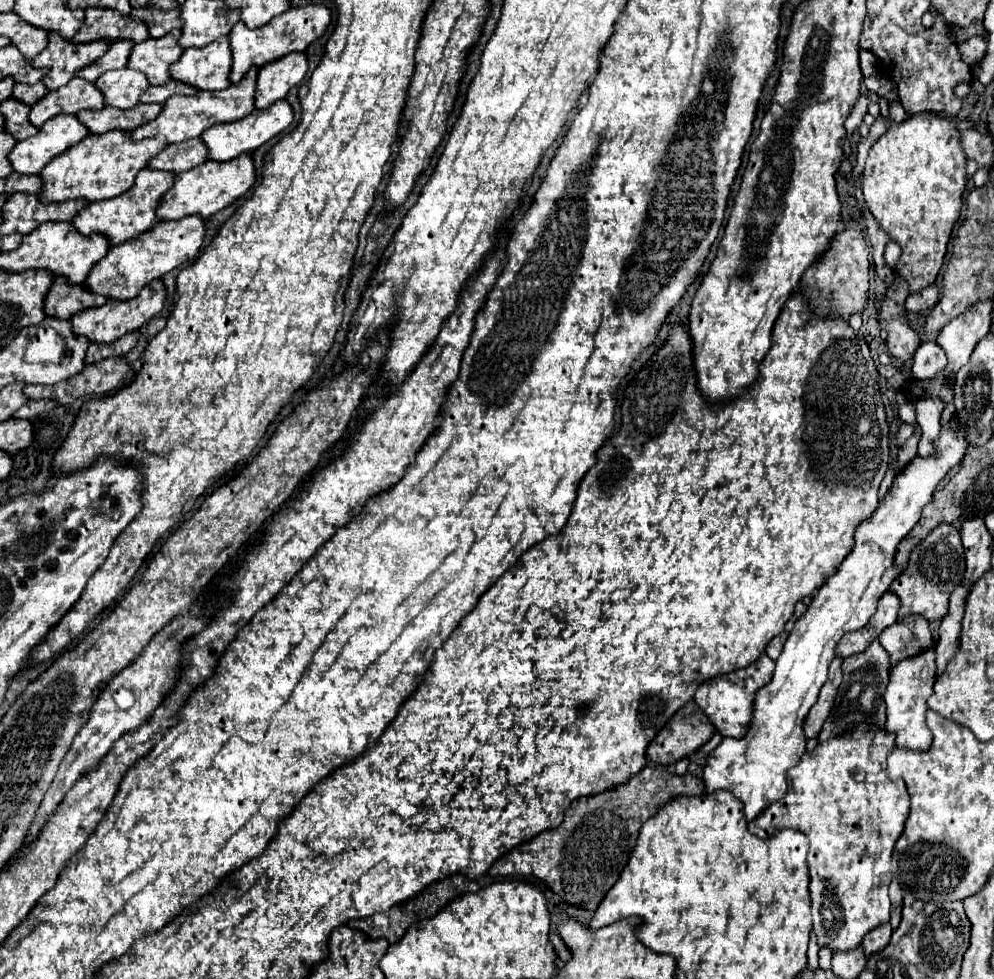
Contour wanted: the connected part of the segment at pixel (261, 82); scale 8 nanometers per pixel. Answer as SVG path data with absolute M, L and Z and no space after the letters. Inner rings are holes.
M287 54L277 62L269 62L269 66L261 66L257 76L255 106L263 110L275 100L285 98L287 92L305 78L307 68L307 54Z

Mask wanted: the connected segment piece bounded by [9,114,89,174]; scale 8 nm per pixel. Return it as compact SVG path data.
M75 114L57 116L45 122L33 138L17 142L9 160L19 174L41 174L41 170L69 146L81 142L89 130L77 122Z

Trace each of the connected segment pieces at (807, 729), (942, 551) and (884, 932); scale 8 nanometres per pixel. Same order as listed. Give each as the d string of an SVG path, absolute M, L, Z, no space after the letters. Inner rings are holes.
M835 658L831 662L831 666L829 666L829 678L827 678L827 682L821 688L815 706L809 710L809 714L807 714L807 718L803 722L803 732L805 732L807 740L811 740L811 738L815 738L819 734L825 718L829 716L829 710L833 706L837 688L841 684L841 664L843 664L843 658Z
M941 524L913 548L907 568L889 586L889 592L897 594L901 600L899 618L919 614L929 622L943 620L945 612L949 610L949 596L955 590L955 586L963 580L963 574L965 574L965 556L959 532L955 526Z
M885 924L885 926L879 926L877 930L871 930L865 938L863 938L863 954L865 958L869 958L873 952L885 948L889 944L889 938L891 938L891 926Z

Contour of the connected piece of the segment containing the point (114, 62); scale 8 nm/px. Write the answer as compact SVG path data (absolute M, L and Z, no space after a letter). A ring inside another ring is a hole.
M113 42L113 46L107 50L107 54L103 58L93 62L93 66L87 66L85 70L81 70L77 76L85 78L89 82L95 82L107 70L125 68L129 62L131 50L133 50L133 42Z

